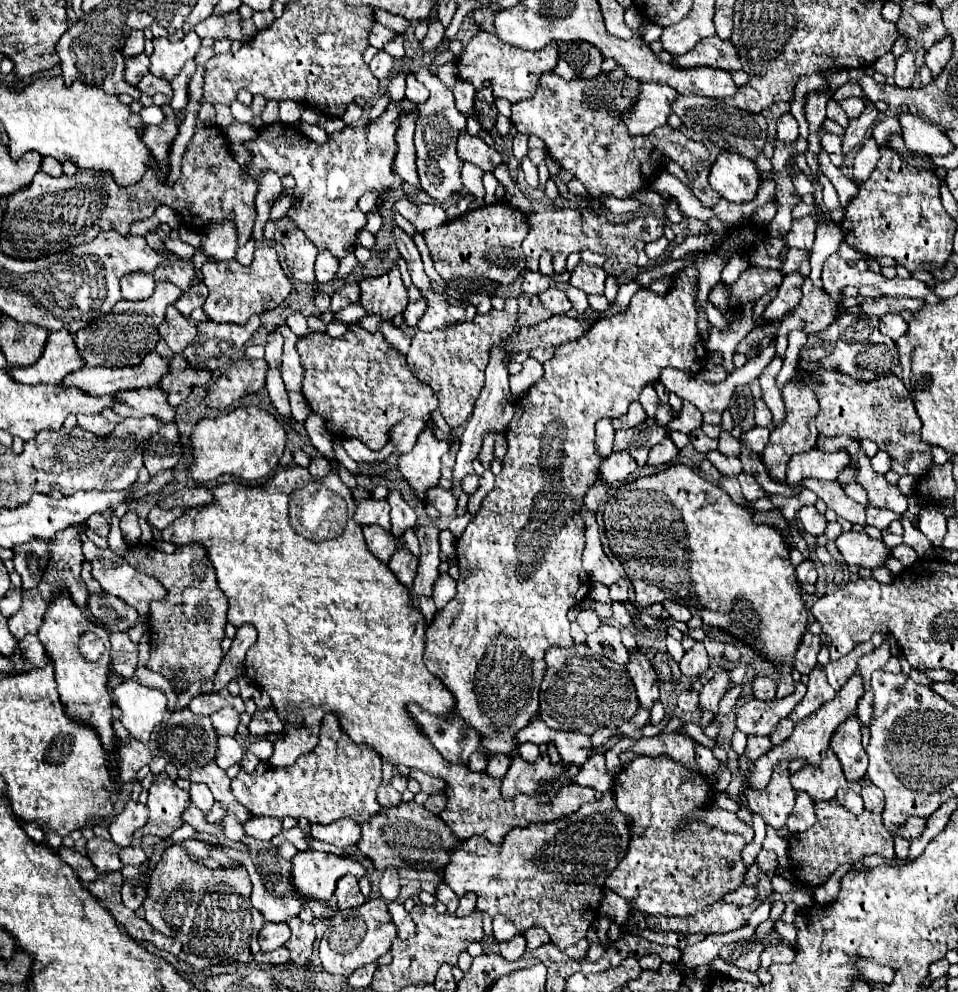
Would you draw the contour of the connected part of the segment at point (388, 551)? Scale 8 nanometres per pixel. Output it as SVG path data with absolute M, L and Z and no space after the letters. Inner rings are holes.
M363 526L363 536L369 546L369 550L383 562L389 562L393 550L395 550L395 540L391 534L387 534L379 526Z

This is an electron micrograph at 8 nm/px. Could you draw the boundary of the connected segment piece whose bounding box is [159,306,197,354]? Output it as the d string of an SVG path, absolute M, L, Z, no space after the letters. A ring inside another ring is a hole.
M173 306L167 308L167 316L159 328L161 338L167 340L169 348L173 350L173 354L181 354L183 348L187 348L187 344L195 338L195 322L185 318L179 310L175 310Z

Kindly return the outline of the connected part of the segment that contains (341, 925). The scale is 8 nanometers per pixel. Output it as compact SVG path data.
M383 898L367 900L365 904L351 908L347 912L343 910L335 912L319 942L319 958L327 972L351 976L357 968L375 962L383 954L387 954L393 938L395 938L395 922L389 916L385 900Z

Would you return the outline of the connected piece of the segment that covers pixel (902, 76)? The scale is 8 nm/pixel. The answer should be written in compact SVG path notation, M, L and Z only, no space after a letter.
M903 52L897 58L897 68L895 68L895 86L899 88L909 88L915 78L915 56L911 52Z

